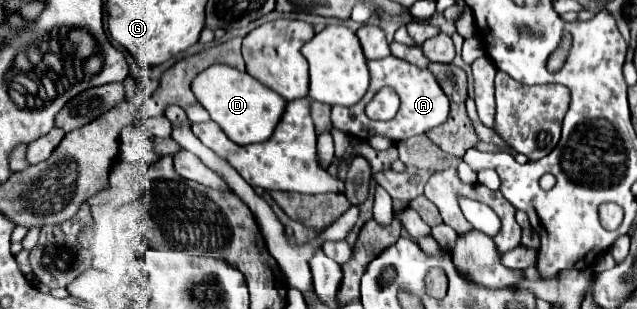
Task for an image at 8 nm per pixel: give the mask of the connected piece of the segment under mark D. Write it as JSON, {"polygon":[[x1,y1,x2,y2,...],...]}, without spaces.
{"polygon":[[214,64,202,70,192,80,192,92,196,100,206,108,210,118,224,130,224,134,232,142,242,146,254,142,266,142,272,136,276,124,280,122,286,106,286,100,280,94,260,84,248,72,240,72,226,64]]}

